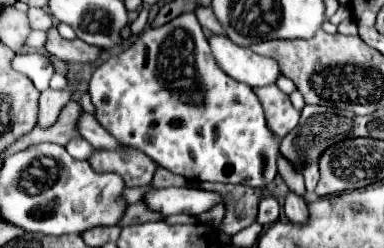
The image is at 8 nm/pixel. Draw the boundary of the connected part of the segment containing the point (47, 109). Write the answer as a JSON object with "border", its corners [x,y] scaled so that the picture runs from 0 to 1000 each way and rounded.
{"border":[[[180,323],[180,347],[169,363],[117,363],[102,395],[102,508],[128,508],[154,468],[159,435],[185,403],[190,387],[190,331]]]}

